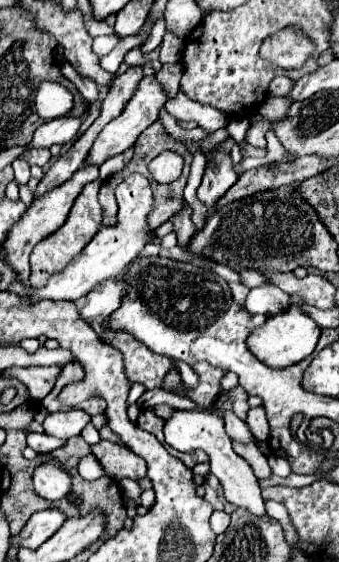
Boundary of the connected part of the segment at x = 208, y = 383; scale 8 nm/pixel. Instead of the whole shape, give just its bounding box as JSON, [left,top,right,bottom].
[183,362,227,408]

